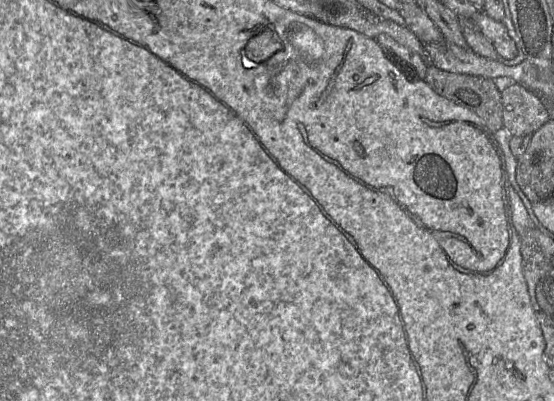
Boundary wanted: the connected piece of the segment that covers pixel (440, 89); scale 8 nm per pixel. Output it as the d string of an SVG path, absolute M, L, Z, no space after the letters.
M428 65L424 81L438 95L475 113L483 120L491 133L494 134L503 127L501 93L496 88L493 79L451 73L441 70L433 65Z

